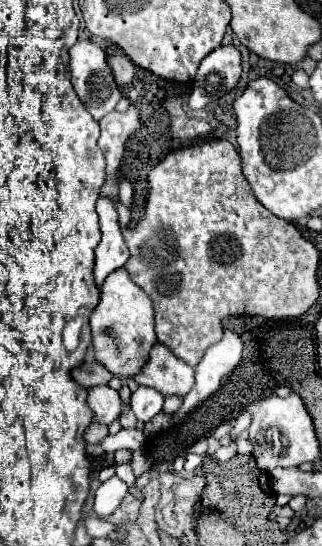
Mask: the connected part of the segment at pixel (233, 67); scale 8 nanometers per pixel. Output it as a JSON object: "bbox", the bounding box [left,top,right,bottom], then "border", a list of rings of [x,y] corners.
{"bbox":[188,47,242,111],"border":[[[218,47],[202,59],[194,77],[192,93],[188,95],[188,107],[194,111],[204,109],[212,99],[230,93],[242,73],[240,51],[236,47]]]}

